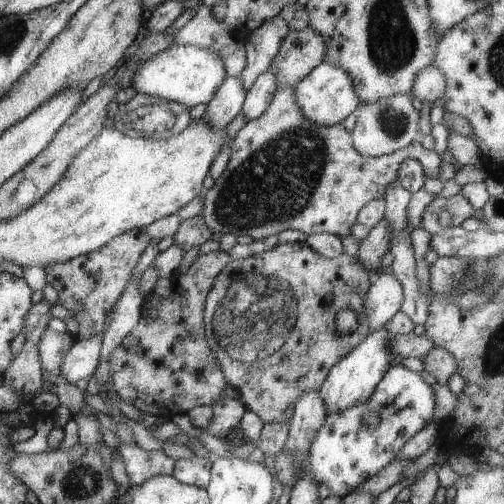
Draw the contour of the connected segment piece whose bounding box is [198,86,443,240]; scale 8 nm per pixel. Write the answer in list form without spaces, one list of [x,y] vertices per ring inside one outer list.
[[[278,86],[273,94],[273,99],[270,101],[270,106],[267,106],[266,112],[260,116],[260,118],[248,121],[246,125],[237,133],[234,140],[230,140],[230,158],[226,169],[219,179],[214,181],[211,188],[206,189],[206,194],[202,197],[202,210],[198,216],[204,219],[206,226],[214,233],[220,232],[220,234],[233,234],[234,236],[240,238],[240,236],[250,236],[253,240],[259,238],[266,238],[272,234],[279,234],[283,230],[302,230],[308,235],[313,235],[316,233],[328,233],[333,235],[346,236],[349,234],[352,225],[357,221],[357,214],[360,209],[371,200],[383,198],[386,187],[397,178],[399,173],[400,165],[406,159],[417,160],[425,170],[425,175],[427,178],[439,178],[438,172],[440,170],[440,164],[442,164],[442,157],[436,153],[434,150],[424,149],[420,143],[410,143],[403,149],[397,150],[389,155],[384,155],[381,157],[367,157],[366,155],[361,155],[353,145],[353,138],[351,132],[348,132],[342,124],[332,125],[325,127],[304,118],[301,115],[300,109],[298,108],[295,99],[295,87],[283,87]]]

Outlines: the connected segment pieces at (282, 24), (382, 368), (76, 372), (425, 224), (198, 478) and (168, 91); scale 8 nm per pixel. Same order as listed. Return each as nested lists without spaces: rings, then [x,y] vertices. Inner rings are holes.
[[[278,15],[265,20],[250,34],[245,43],[246,64],[237,76],[245,91],[249,91],[254,81],[271,67],[281,42],[289,32],[287,20]]]
[[[384,327],[375,330],[354,347],[338,364],[335,364],[328,373],[326,380],[319,388],[319,395],[323,398],[326,412],[335,413],[345,411],[359,404],[365,403],[376,390],[376,385],[382,380],[383,375],[395,363],[395,358],[389,347],[392,333]]]
[[[105,329],[90,338],[76,338],[72,348],[64,355],[61,375],[73,385],[94,376],[100,362]]]
[[[460,192],[449,199],[436,196],[426,206],[422,215],[421,227],[431,235],[441,233],[448,227],[460,227],[473,218],[475,208]]]
[[[198,458],[175,460],[174,470],[171,475],[182,484],[194,485],[205,489],[211,481],[211,466],[213,460],[210,458]]]
[[[170,45],[166,50],[140,63],[129,85],[137,93],[174,101],[191,109],[202,103],[208,104],[226,77],[228,74],[223,60],[216,53],[192,45]]]

